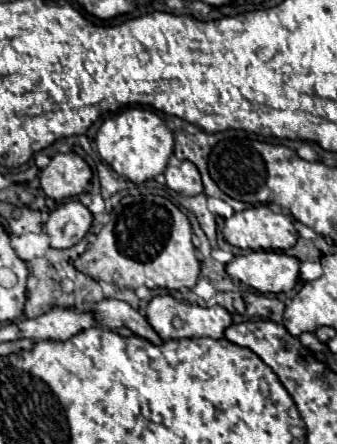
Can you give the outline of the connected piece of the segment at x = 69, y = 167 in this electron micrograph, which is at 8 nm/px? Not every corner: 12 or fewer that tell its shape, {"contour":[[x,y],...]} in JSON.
{"contour":[[55,155],[41,171],[53,201],[85,191],[91,167],[77,155]]}

